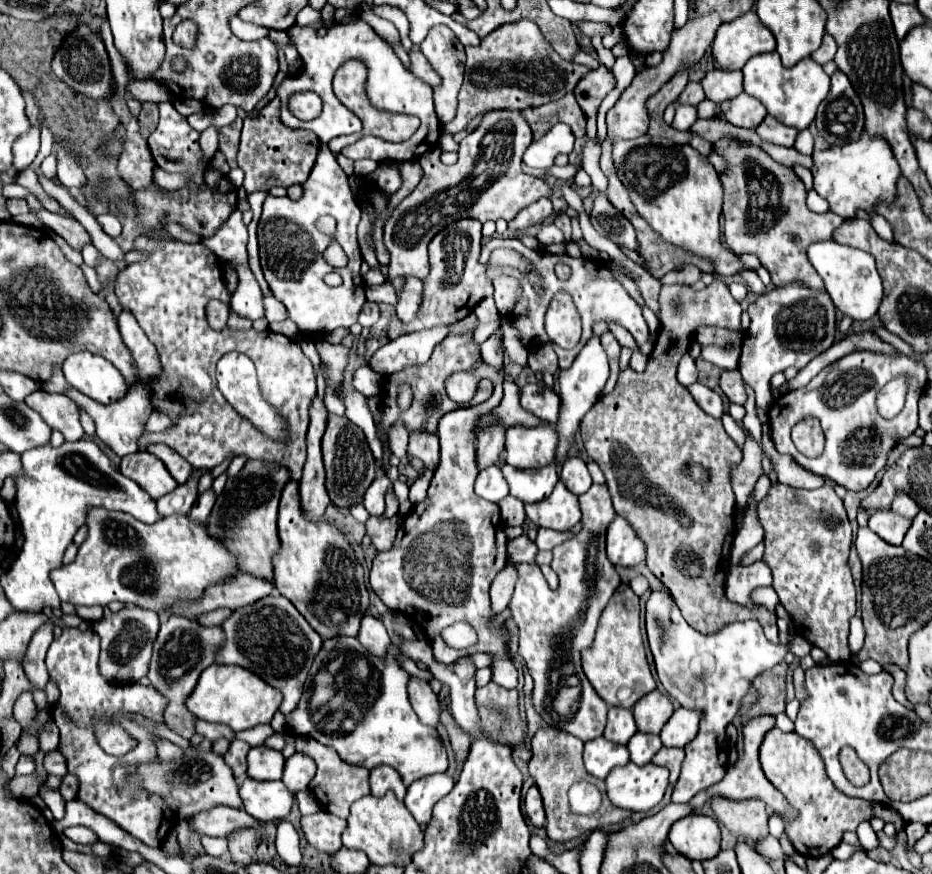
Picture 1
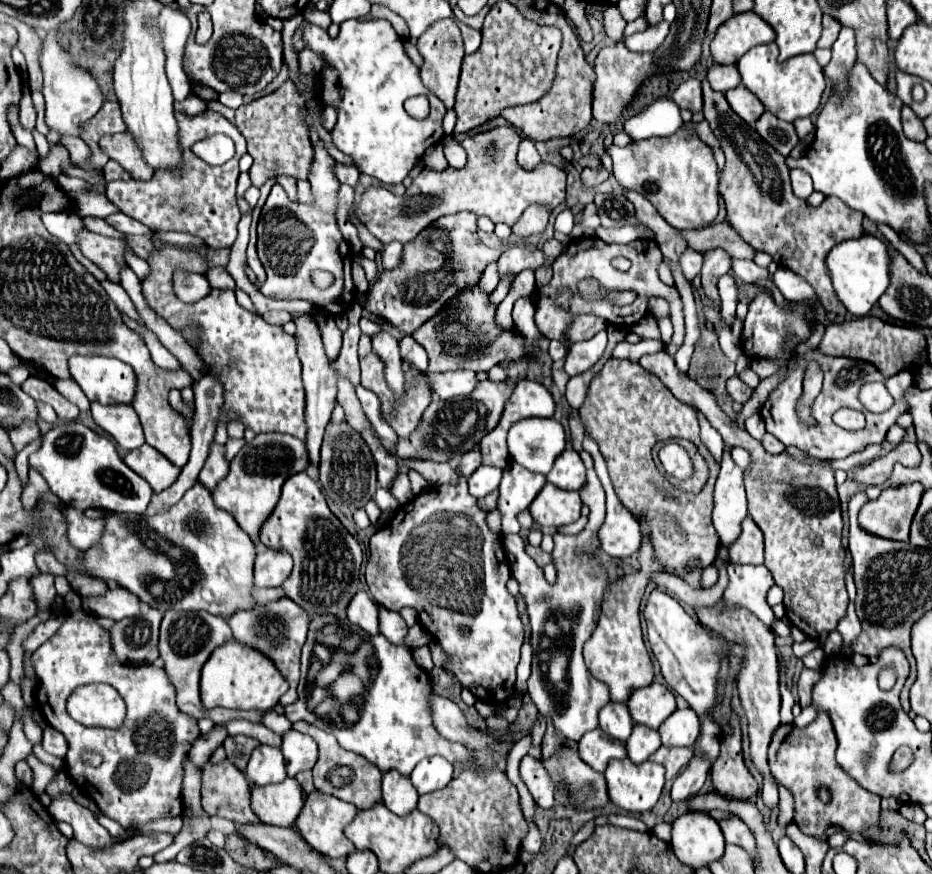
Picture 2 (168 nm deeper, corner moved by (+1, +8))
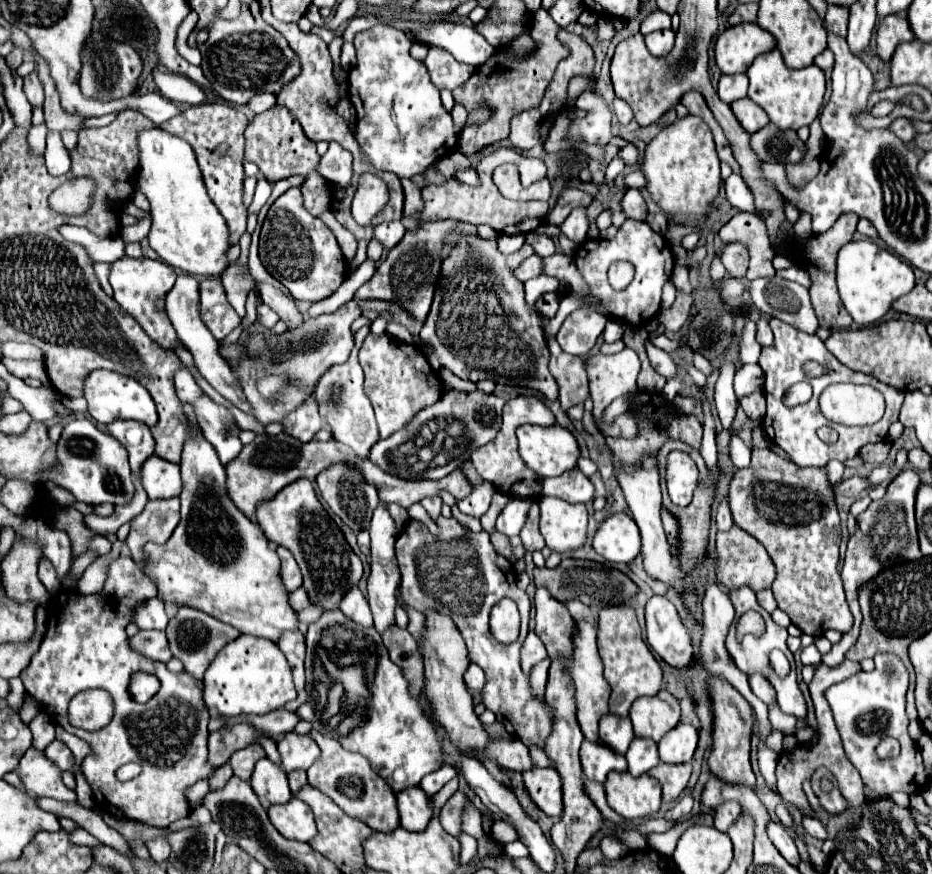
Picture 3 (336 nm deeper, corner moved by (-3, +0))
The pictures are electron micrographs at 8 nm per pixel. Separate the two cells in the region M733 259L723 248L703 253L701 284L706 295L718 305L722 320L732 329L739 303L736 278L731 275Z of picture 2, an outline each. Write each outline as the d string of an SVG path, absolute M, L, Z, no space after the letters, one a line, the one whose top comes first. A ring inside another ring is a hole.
M713 248L703 253L702 288L706 295L718 306L720 295L717 289L717 280L724 274L731 273L732 263L732 257L723 248Z
M731 273L724 274L717 280L717 289L720 295L719 312L722 320L728 328L732 329L736 316L736 308L739 303L736 278Z

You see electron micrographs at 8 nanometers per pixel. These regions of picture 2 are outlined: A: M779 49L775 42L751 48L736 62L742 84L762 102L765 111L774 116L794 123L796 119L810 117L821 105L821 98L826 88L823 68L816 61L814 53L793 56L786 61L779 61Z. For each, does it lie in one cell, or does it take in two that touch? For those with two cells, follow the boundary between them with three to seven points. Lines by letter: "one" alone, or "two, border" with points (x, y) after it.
A: one

